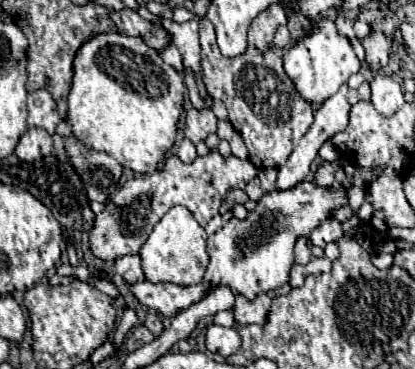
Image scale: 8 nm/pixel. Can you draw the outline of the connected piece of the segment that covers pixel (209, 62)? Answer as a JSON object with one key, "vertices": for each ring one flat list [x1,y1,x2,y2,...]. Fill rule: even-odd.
{"vertices":[[207,17,199,21,201,33,201,55,203,55,203,83,207,93,215,99,221,99,229,111,229,121,235,131,241,133,245,147,249,149,249,161,255,167,283,167,291,151,297,147,299,139,309,131,313,123,313,109,307,103,283,71,281,53,269,49,267,53,259,53,255,47,247,47,243,55,237,59,227,59,219,53,215,41,215,29],[255,117,255,123,247,121],[251,127,251,141,249,141]]}

